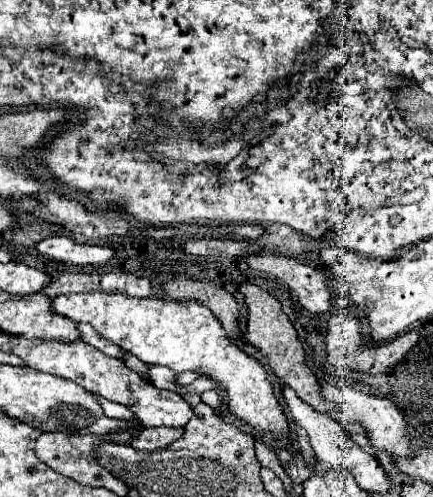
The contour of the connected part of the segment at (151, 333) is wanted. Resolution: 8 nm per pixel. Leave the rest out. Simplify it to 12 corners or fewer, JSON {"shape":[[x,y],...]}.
{"shape":[[68,294],[88,322],[144,364],[226,390],[232,416],[292,446],[264,366],[190,300]]}

